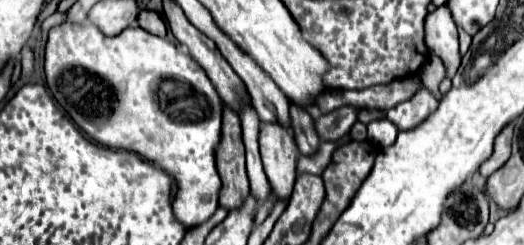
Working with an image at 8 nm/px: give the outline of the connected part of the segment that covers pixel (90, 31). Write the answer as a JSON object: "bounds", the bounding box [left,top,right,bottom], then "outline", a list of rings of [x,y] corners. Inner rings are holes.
{"bounds":[44,22,224,228],"outline":[[[64,22],[48,34],[44,70],[56,102],[90,138],[108,148],[136,152],[174,176],[178,194],[172,208],[182,224],[188,228],[200,226],[216,212],[222,180],[214,154],[222,138],[224,102],[188,54],[138,26],[130,26],[118,36],[108,38],[92,24]],[[164,80],[188,84],[186,114],[170,118],[160,108],[158,90]]]}

